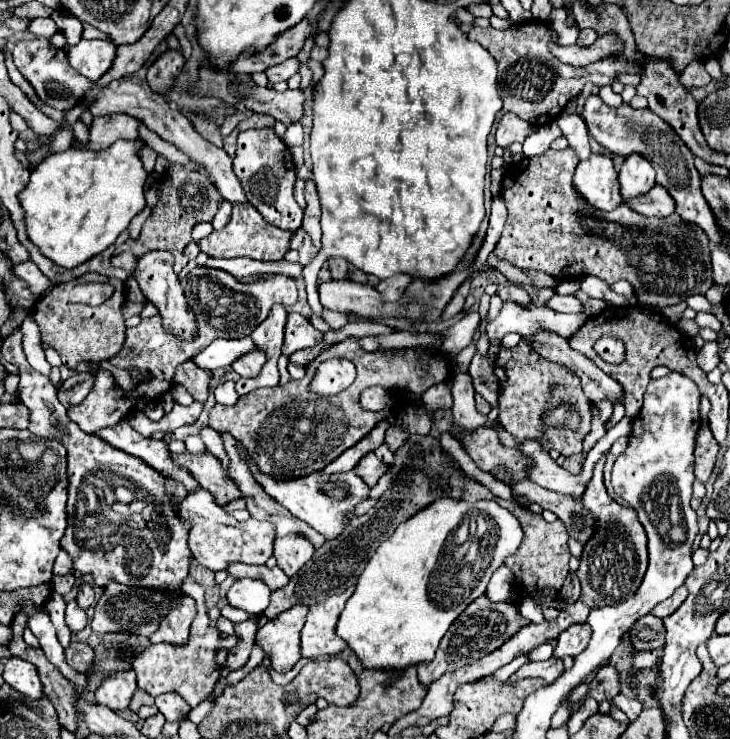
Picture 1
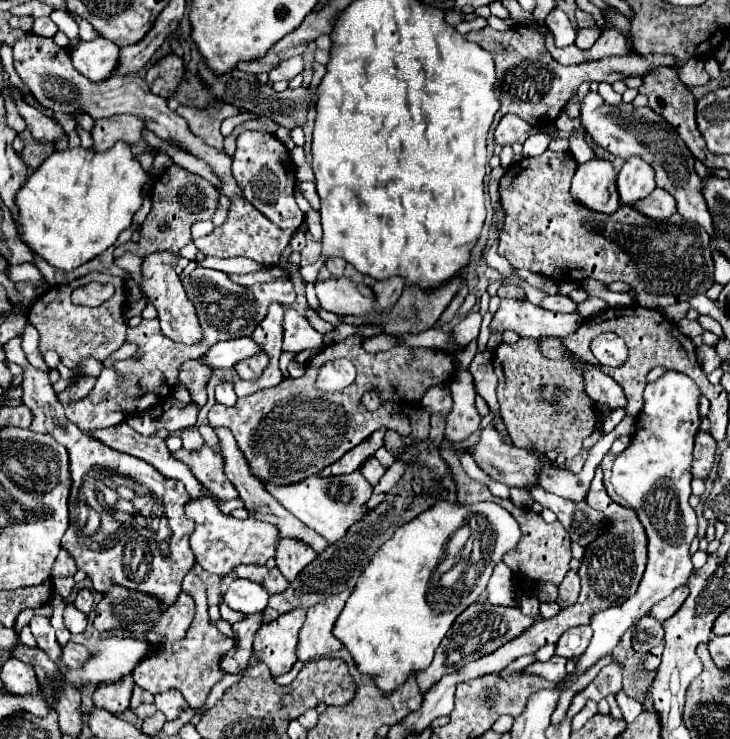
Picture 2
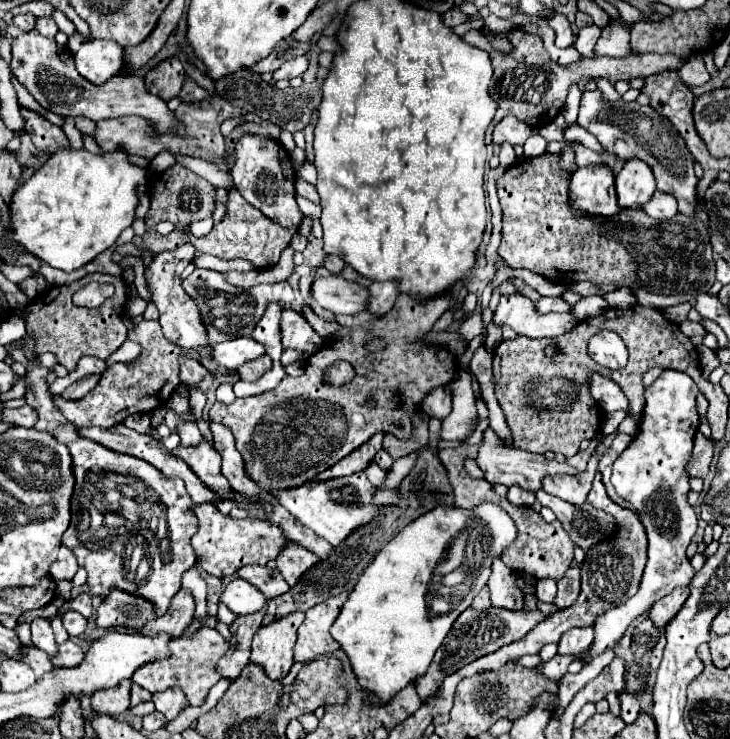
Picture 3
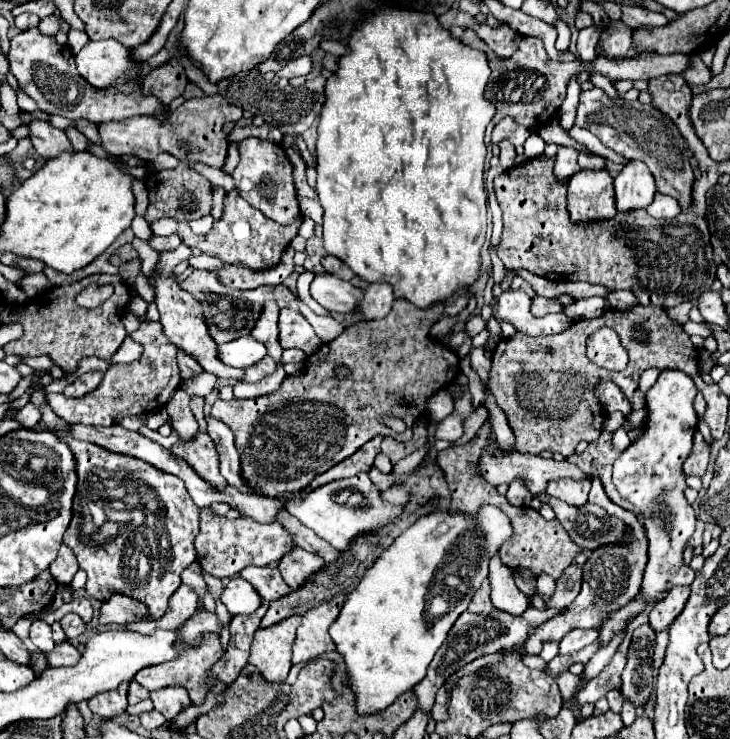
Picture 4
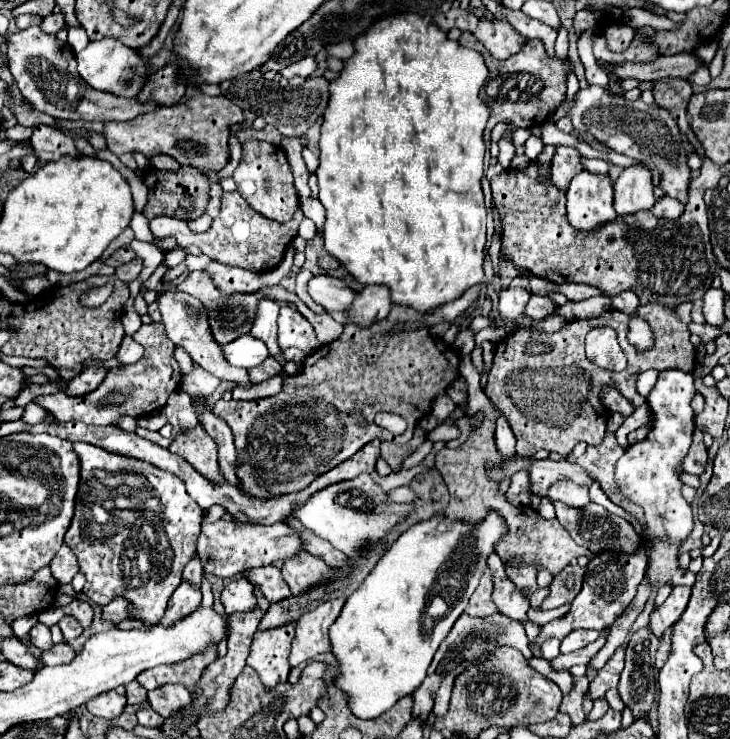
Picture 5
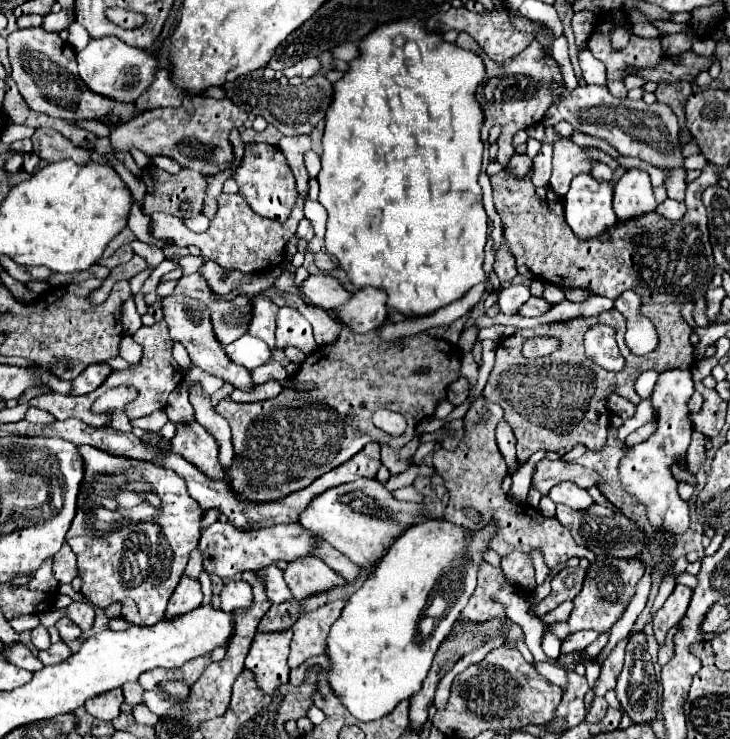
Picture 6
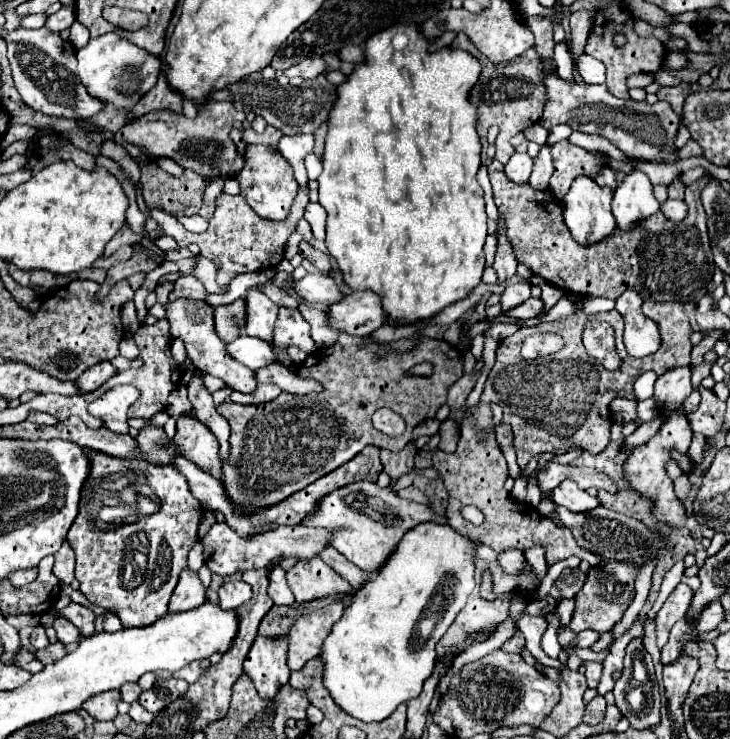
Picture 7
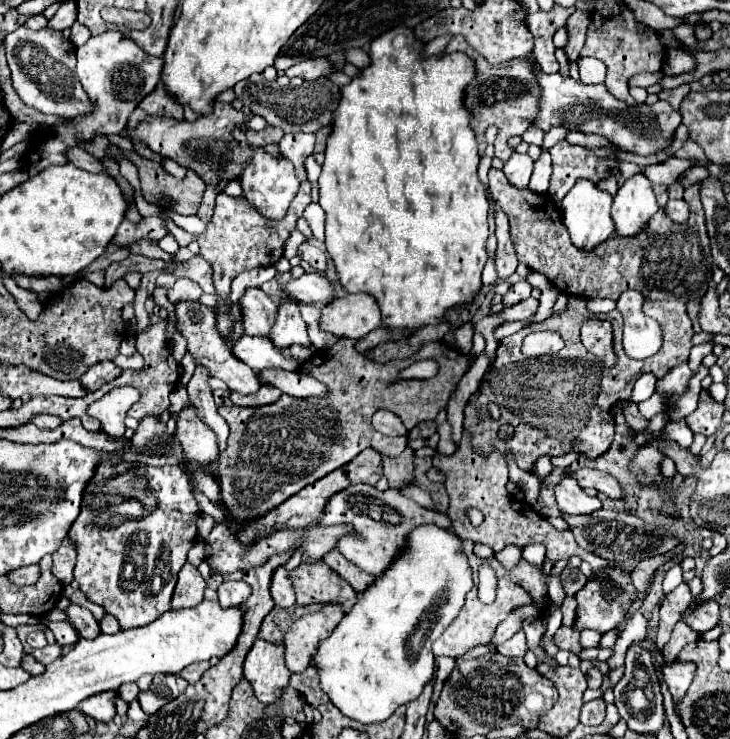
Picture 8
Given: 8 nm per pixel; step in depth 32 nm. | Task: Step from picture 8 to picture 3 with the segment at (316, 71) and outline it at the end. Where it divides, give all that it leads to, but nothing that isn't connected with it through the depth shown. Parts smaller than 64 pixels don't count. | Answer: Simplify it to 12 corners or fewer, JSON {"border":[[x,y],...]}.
{"border":[[306,56],[292,58],[272,72],[274,80],[292,80],[304,74]]}

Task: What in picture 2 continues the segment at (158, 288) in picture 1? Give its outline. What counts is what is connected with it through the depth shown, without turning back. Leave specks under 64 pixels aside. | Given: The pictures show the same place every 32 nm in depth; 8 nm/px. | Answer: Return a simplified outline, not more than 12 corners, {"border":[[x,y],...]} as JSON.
{"border":[[172,252],[142,258],[140,286],[176,342],[202,338]]}

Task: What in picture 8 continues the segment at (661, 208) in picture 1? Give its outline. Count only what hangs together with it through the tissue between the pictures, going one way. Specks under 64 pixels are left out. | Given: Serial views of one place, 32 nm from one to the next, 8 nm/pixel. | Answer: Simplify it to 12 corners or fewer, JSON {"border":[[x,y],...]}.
{"border":[[668,200],[664,212],[672,222],[686,222],[690,214],[684,200]]}

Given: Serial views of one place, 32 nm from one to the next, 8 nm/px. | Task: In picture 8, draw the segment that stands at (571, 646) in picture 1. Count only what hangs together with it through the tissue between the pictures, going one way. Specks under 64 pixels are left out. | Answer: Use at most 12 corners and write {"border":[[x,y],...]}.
{"border":[[595,630],[580,632],[582,648],[596,648],[602,635]]}

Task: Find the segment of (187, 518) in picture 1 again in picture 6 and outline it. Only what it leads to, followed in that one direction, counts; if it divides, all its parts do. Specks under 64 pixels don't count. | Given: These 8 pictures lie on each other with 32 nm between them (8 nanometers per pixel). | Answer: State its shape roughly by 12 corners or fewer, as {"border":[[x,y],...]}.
{"border":[[296,524],[202,530],[204,570],[220,578],[310,554]]}

